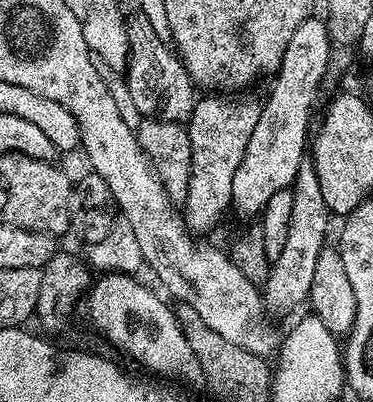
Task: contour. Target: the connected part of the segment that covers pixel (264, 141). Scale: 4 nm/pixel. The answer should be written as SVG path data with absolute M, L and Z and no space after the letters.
M322 17L306 18L297 28L297 32L293 32L293 40L289 40L289 48L285 48L281 64L273 75L275 83L271 86L271 95L268 96L267 102L265 98L262 103L263 111L257 120L257 128L253 128L253 136L249 136L249 148L245 148L245 157L237 167L237 176L233 176L231 204L234 213L262 215L265 204L269 204L273 192L281 192L294 183L297 168L309 146L307 125L311 122L311 105L315 102L315 96L327 72L327 66L329 70L329 65L332 63L331 52L327 23Z

